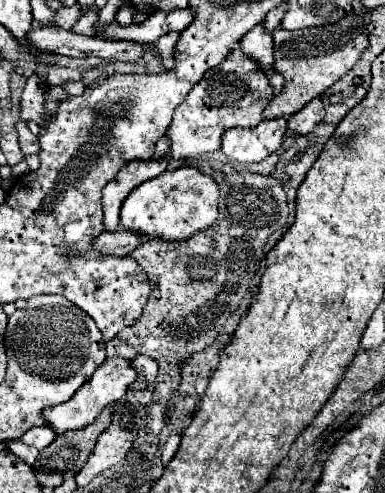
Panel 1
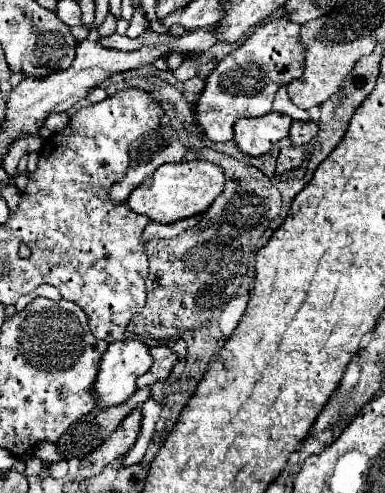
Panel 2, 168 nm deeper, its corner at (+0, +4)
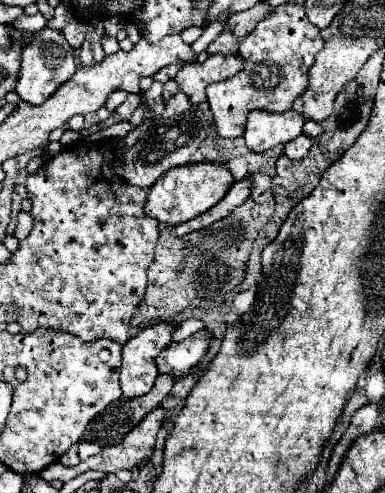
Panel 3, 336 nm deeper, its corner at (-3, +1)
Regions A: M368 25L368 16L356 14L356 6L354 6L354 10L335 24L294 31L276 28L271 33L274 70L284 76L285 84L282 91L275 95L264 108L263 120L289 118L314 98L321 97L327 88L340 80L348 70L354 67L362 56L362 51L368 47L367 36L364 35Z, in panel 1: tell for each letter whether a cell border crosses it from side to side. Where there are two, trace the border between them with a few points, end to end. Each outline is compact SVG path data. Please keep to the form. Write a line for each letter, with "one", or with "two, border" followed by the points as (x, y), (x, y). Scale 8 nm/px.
A: one

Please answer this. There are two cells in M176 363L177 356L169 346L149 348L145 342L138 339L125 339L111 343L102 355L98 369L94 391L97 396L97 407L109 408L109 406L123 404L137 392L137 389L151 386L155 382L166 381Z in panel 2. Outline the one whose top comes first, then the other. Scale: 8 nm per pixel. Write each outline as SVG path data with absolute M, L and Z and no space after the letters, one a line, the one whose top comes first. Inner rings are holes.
M125 339L108 345L106 352L102 355L95 384L94 394L97 396L97 407L109 408L109 406L123 404L137 392L137 379L150 370L152 363L150 349L142 340Z
M161 345L149 349L153 359L152 367L137 379L137 389L151 386L155 382L166 381L177 363L177 356L169 346Z

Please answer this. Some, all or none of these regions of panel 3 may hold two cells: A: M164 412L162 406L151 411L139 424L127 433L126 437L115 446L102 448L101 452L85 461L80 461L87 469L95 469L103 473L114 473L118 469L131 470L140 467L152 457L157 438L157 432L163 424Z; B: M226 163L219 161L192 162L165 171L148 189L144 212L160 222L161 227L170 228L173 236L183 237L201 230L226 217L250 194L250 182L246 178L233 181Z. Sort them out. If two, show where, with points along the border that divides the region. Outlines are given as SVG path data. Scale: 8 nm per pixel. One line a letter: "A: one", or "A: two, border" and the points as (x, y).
A: one
B: two, border (234, 181), (225, 194), (207, 210), (169, 227)

